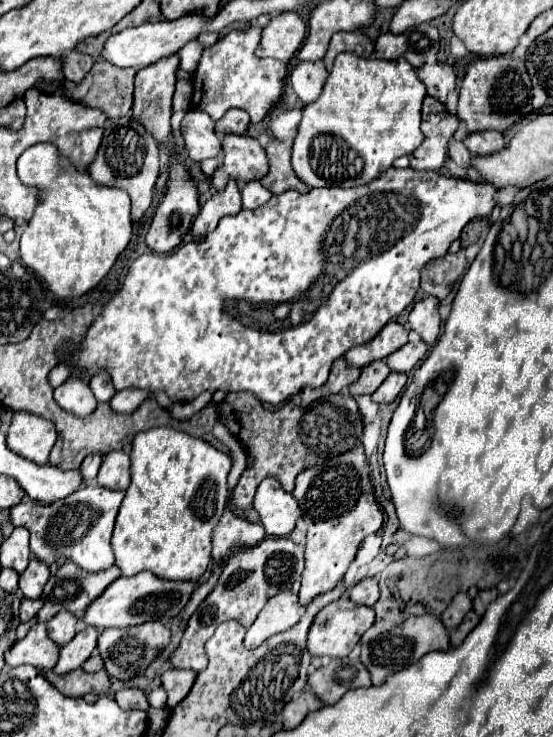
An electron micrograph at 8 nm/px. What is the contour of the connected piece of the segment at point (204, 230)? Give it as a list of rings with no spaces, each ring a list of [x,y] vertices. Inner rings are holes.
[[[229,181],[225,191],[213,195],[203,207],[201,213],[197,215],[195,223],[193,223],[193,237],[199,239],[203,235],[207,235],[209,231],[213,231],[213,227],[217,227],[221,217],[227,215],[237,215],[241,211],[241,193],[235,181]]]

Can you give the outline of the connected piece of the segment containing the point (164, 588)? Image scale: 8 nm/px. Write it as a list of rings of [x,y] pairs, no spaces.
[[[141,571],[141,575],[133,577],[119,577],[113,581],[85,611],[83,621],[85,625],[93,625],[99,631],[107,627],[131,627],[141,625],[145,621],[169,621],[173,619],[189,601],[195,583],[181,583],[181,581],[167,581],[157,579],[151,571]]]

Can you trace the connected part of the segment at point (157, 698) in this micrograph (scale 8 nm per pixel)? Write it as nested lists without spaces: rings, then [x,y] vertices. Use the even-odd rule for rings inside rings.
[[[163,687],[151,689],[151,693],[147,695],[147,699],[149,699],[151,707],[157,707],[157,709],[161,709],[161,707],[167,705],[167,695],[165,695],[165,689]]]

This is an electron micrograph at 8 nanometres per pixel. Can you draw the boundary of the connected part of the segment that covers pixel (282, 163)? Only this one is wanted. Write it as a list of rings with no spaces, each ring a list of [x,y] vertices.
[[[273,139],[267,145],[267,159],[269,159],[269,173],[261,179],[261,185],[267,187],[273,195],[285,193],[295,189],[299,193],[307,193],[309,187],[295,175],[291,167],[291,141],[277,141]]]

